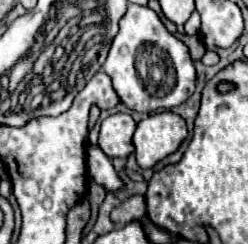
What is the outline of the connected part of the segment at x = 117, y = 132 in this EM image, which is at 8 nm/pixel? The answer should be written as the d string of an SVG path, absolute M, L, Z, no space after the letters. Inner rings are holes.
M116 113L102 121L98 147L110 157L128 157L134 151L132 135L136 122L128 113Z

